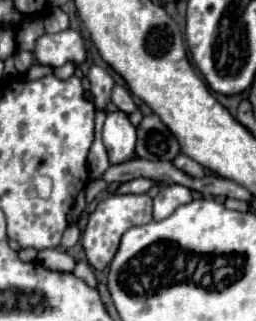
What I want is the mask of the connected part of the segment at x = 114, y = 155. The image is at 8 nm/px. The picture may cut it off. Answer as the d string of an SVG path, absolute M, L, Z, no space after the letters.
M107 112L103 124L103 144L107 148L111 164L119 164L133 158L135 126L129 122L129 116L125 112Z

